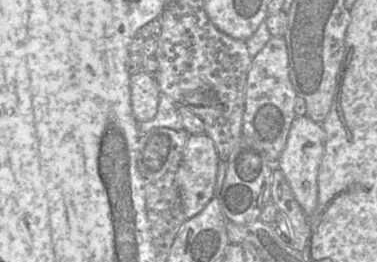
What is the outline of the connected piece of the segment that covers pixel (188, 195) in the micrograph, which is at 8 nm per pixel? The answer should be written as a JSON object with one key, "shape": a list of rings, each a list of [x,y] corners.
{"shape":[[[206,134],[189,135],[176,181],[187,219],[200,213],[214,196],[219,157]]]}

